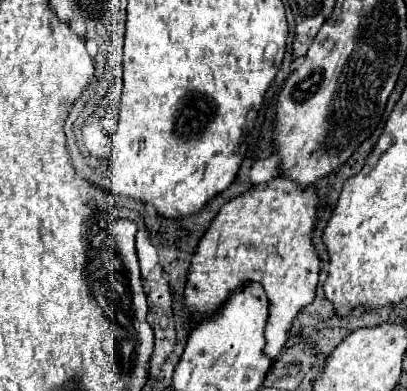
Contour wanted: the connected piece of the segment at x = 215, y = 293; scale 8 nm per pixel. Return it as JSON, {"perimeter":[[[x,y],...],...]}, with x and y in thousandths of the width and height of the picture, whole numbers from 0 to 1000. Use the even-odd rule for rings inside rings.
{"perimeter":[[[683,445],[663,465],[629,471],[550,522],[496,604],[462,696],[452,772],[477,803],[472,834],[501,803],[531,798],[590,726],[604,726],[609,716],[639,721],[663,767],[649,900],[678,916],[708,870],[727,803],[771,767],[781,731],[791,670],[776,655],[776,629],[767,619],[781,517],[776,476],[747,481]]]}

